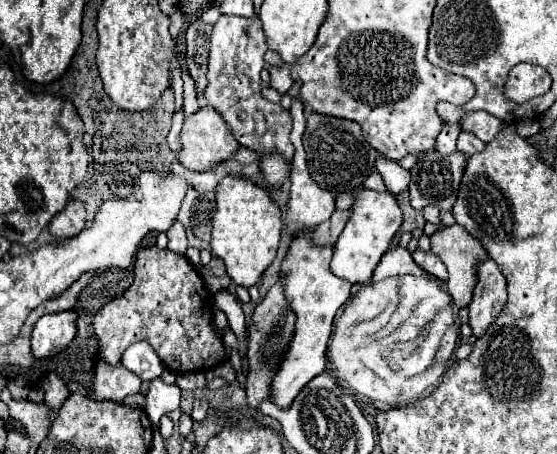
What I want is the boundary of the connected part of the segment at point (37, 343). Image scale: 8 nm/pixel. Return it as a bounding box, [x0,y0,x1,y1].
[31,311,77,359]

